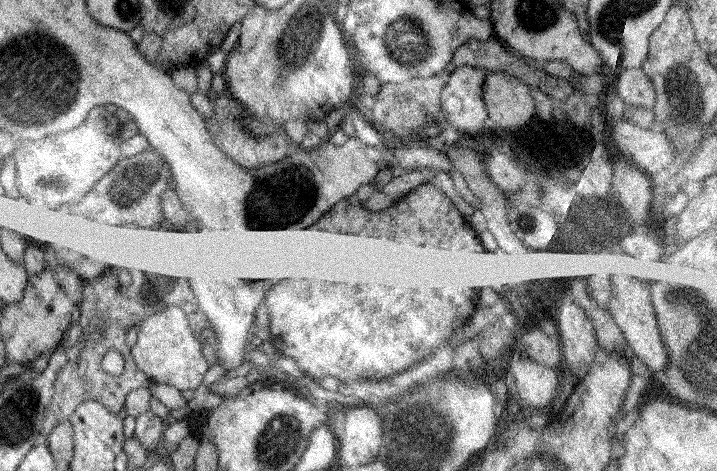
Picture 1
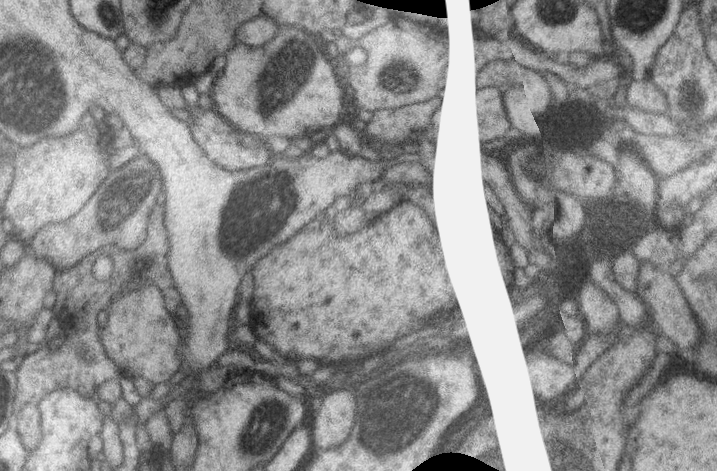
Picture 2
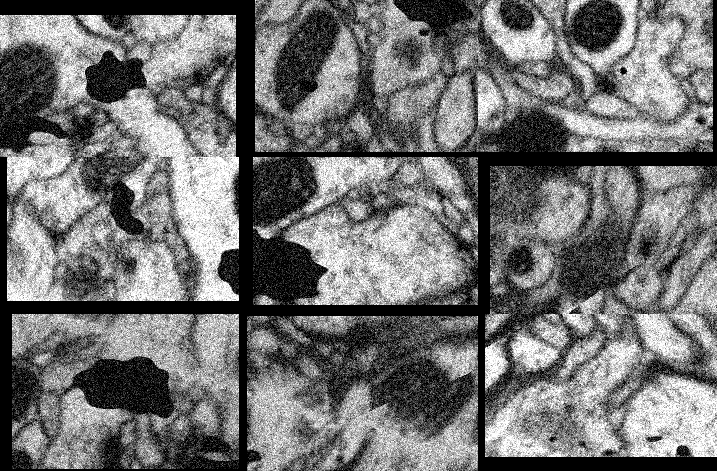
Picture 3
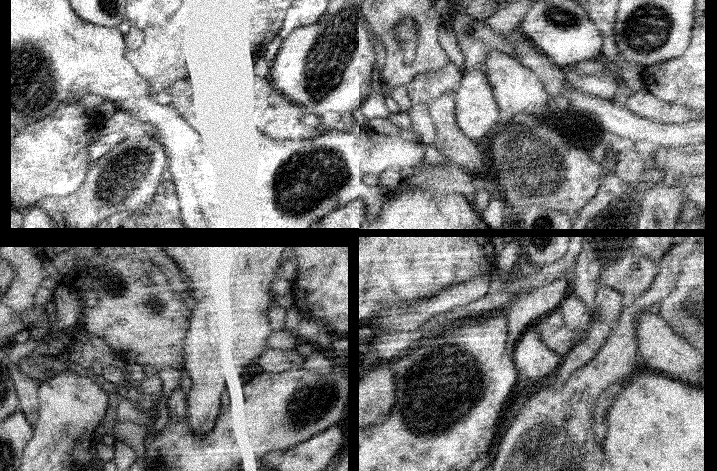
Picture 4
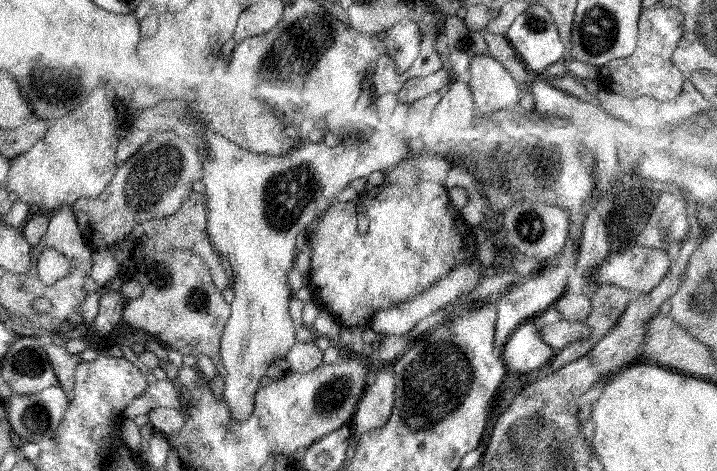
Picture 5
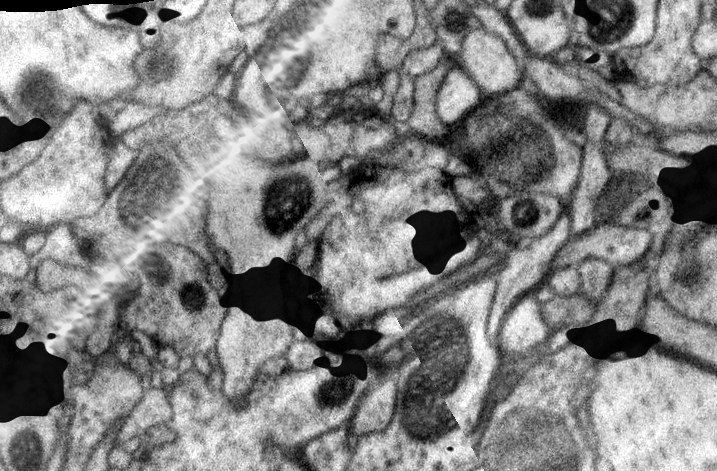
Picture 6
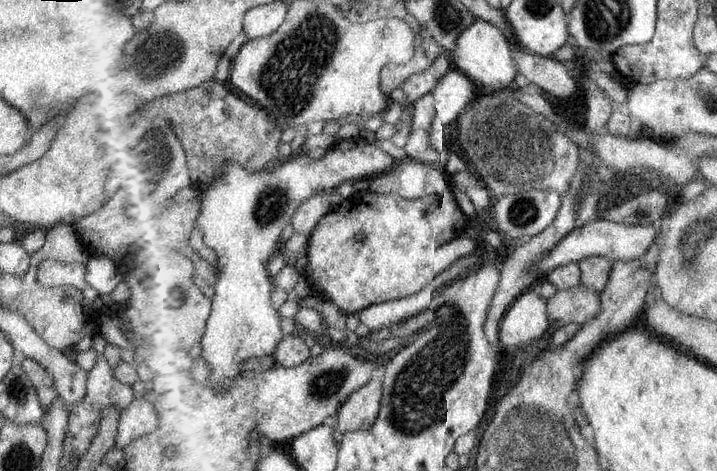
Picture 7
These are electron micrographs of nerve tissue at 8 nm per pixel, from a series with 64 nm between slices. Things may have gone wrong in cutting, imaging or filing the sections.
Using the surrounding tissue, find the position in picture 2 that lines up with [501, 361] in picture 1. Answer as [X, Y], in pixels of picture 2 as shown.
[528, 338]

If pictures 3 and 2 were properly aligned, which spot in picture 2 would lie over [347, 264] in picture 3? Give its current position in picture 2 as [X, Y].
[325, 292]

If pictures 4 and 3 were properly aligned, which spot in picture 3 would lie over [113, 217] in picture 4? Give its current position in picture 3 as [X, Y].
[102, 206]

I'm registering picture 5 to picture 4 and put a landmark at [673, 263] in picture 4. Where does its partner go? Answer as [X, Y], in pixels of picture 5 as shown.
[686, 258]

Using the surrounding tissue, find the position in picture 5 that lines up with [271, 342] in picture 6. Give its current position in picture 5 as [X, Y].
[275, 343]

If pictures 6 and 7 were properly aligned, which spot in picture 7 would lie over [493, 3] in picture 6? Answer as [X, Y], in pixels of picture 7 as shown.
[493, 2]

